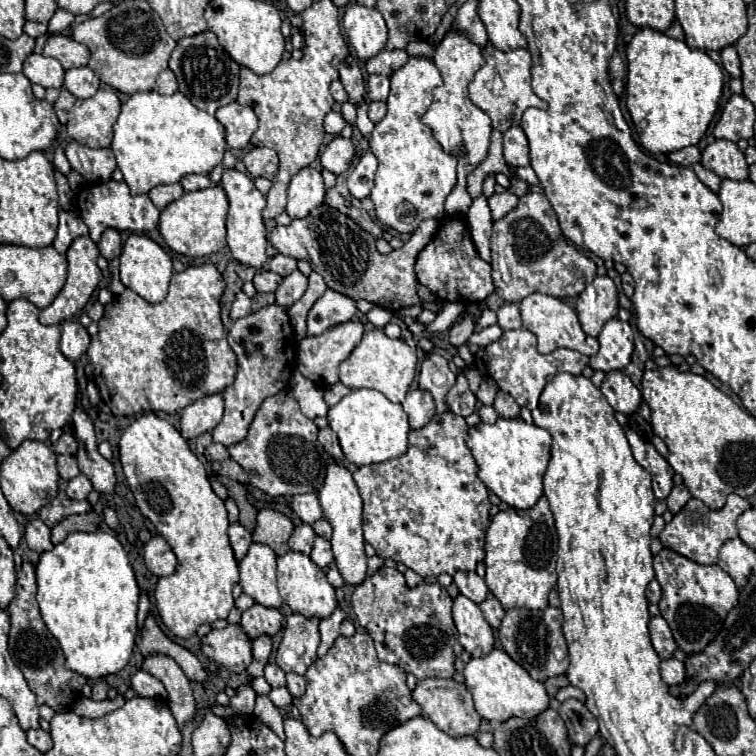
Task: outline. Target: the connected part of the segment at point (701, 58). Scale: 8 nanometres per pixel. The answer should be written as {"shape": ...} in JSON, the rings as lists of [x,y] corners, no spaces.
{"shape":[[[641,28],[627,46],[627,108],[641,146],[651,154],[669,154],[697,144],[719,108],[723,70],[703,50],[691,50],[683,40]]]}

